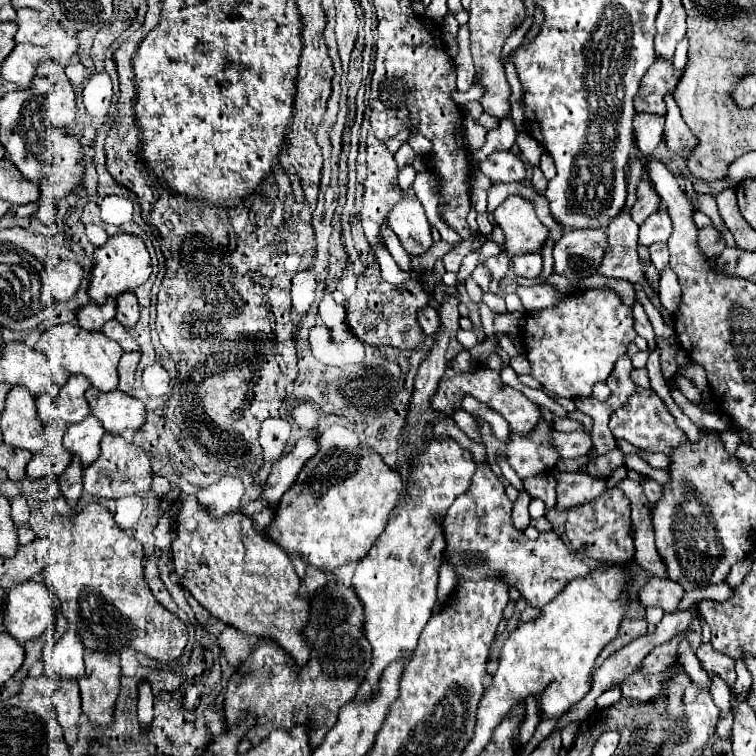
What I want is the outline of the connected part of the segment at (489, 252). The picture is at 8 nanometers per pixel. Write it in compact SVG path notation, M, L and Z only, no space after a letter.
M487 240L487 242L483 244L483 248L481 248L481 262L483 262L485 258L499 256L501 252L503 252L503 246L501 246L501 244L497 244L497 242L493 242L493 240Z

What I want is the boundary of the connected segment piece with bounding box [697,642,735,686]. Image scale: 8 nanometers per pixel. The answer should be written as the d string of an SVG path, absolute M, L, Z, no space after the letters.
M709 642L701 644L701 648L697 650L697 656L699 656L701 664L705 666L705 670L709 672L711 678L715 674L719 674L725 682L729 682L729 686L735 682L735 662L729 656L715 652Z

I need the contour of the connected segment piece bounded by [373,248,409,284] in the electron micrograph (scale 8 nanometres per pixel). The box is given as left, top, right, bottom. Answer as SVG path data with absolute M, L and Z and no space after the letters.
M373 248L373 254L375 254L375 258L377 258L379 266L381 266L383 278L385 278L389 284L401 284L401 282L405 284L405 278L409 278L407 272L403 272L403 270L397 266L397 262L391 258L389 252L385 252L385 248Z

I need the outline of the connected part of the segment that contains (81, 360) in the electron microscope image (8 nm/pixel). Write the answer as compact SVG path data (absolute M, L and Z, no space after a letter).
M57 324L41 334L35 348L47 356L51 379L57 388L60 387L59 392L66 384L69 374L87 376L89 382L103 392L117 388L117 362L123 354L123 348L117 342L109 340L103 332L89 332L77 324Z

